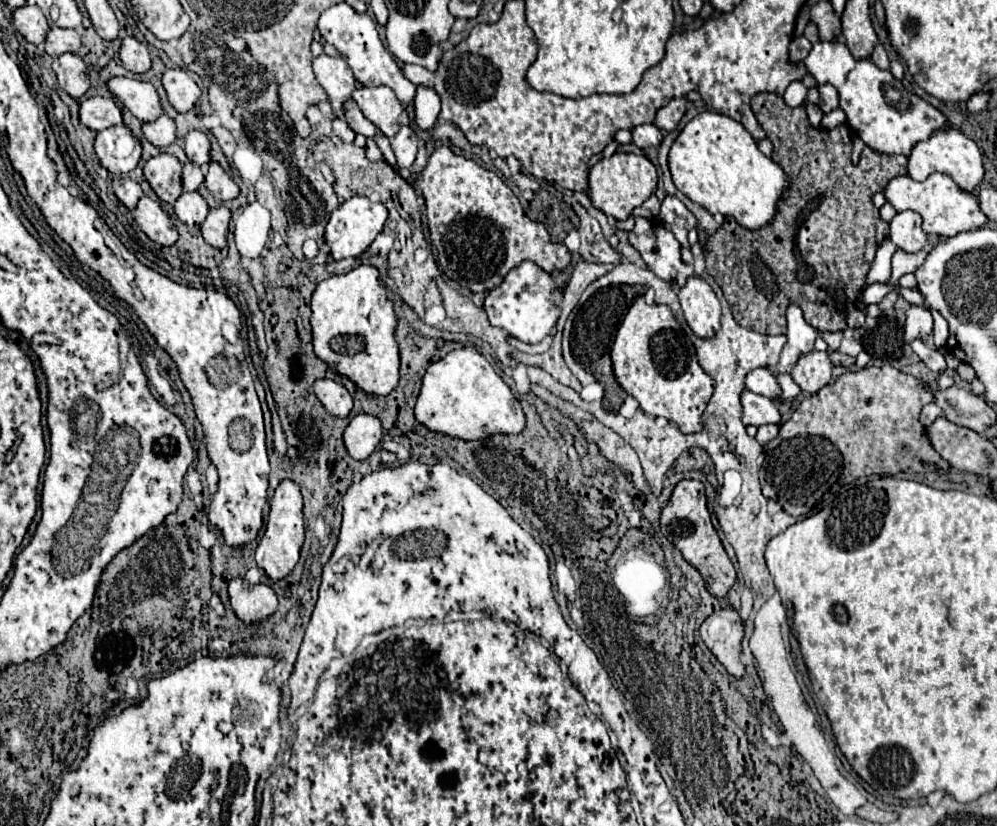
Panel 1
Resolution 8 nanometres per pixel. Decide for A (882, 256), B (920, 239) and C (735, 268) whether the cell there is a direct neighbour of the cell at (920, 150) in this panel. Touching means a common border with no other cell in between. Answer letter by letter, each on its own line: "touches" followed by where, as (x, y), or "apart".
A: apart
B: apart
C: touches (907, 165)

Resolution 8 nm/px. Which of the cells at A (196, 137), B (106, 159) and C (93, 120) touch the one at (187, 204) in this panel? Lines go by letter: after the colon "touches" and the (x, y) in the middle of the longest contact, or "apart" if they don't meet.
A: apart
B: apart
C: apart

